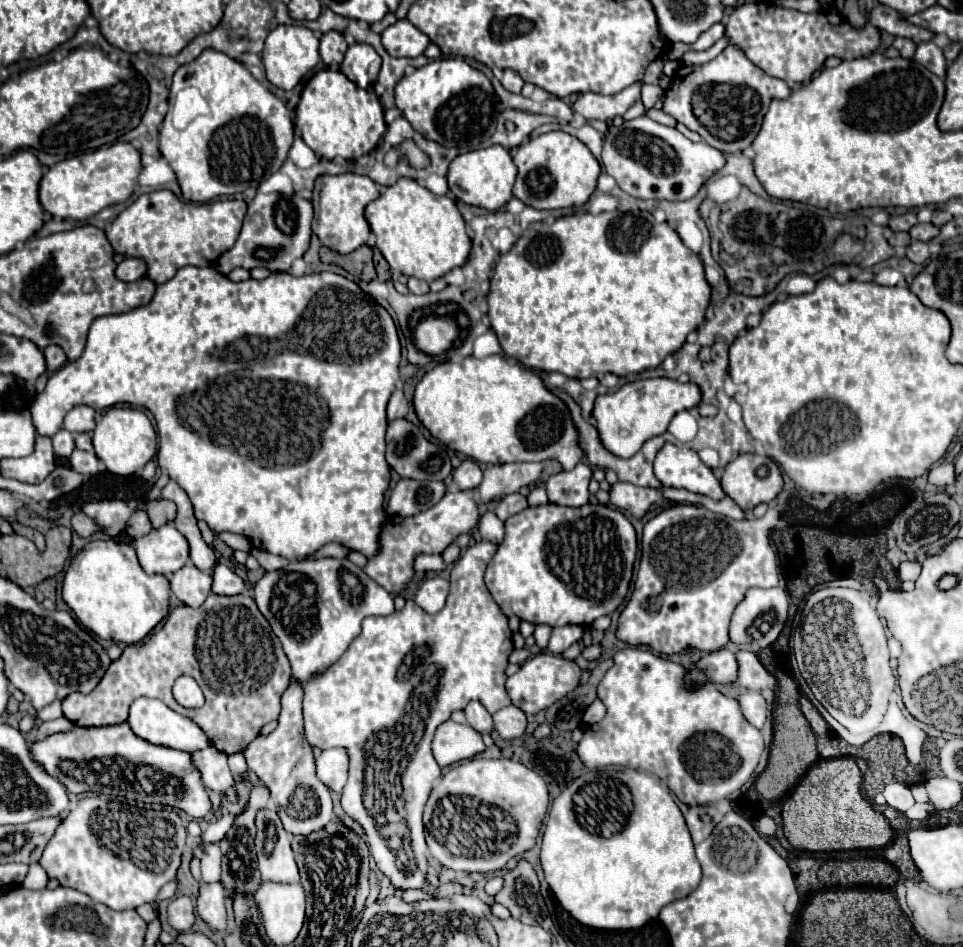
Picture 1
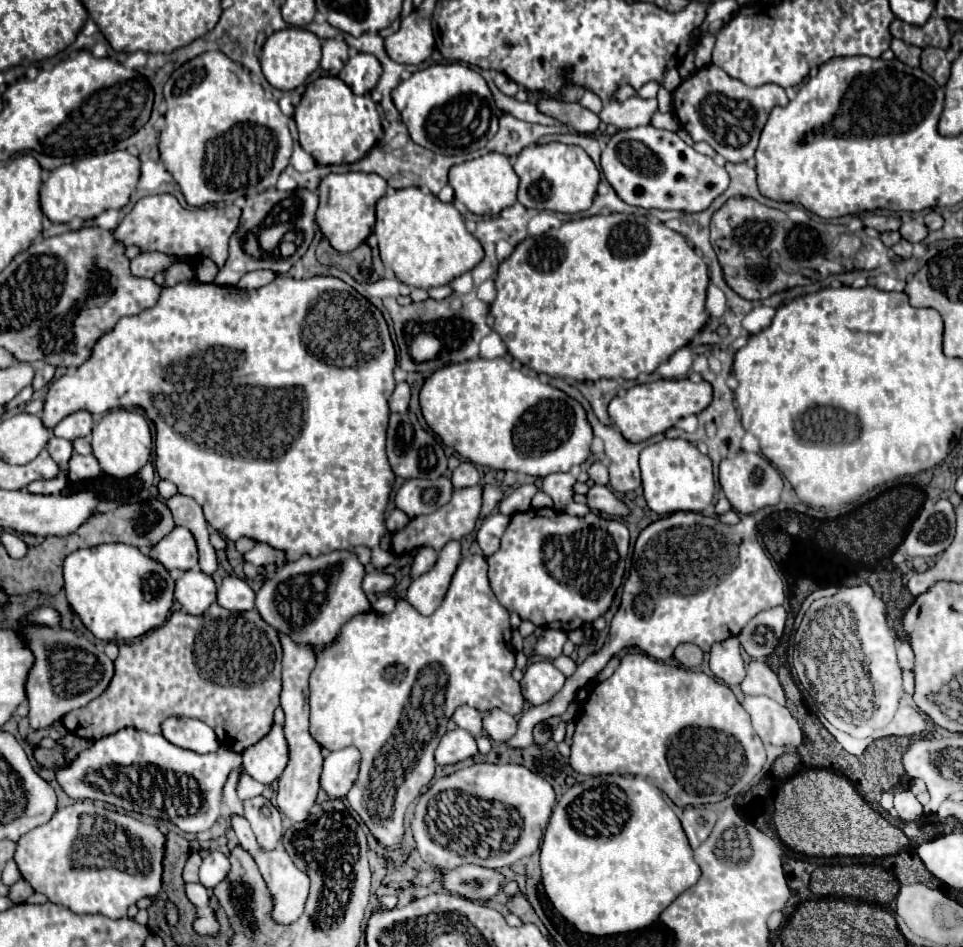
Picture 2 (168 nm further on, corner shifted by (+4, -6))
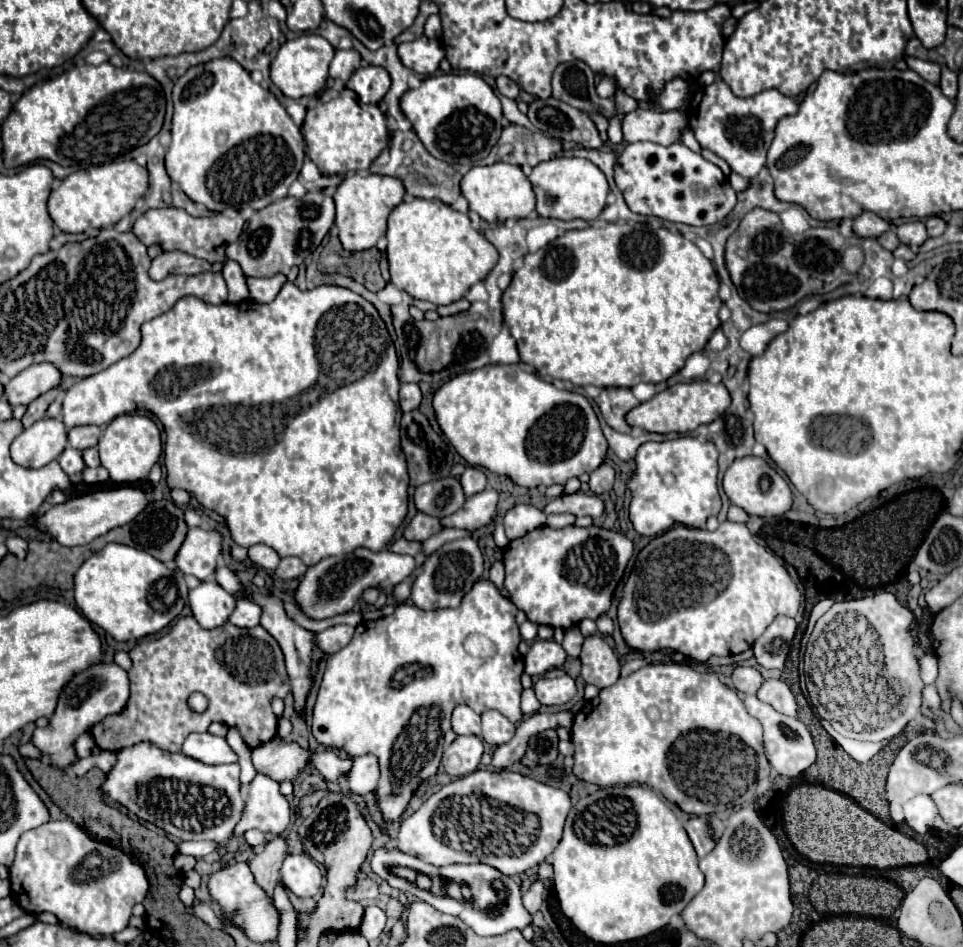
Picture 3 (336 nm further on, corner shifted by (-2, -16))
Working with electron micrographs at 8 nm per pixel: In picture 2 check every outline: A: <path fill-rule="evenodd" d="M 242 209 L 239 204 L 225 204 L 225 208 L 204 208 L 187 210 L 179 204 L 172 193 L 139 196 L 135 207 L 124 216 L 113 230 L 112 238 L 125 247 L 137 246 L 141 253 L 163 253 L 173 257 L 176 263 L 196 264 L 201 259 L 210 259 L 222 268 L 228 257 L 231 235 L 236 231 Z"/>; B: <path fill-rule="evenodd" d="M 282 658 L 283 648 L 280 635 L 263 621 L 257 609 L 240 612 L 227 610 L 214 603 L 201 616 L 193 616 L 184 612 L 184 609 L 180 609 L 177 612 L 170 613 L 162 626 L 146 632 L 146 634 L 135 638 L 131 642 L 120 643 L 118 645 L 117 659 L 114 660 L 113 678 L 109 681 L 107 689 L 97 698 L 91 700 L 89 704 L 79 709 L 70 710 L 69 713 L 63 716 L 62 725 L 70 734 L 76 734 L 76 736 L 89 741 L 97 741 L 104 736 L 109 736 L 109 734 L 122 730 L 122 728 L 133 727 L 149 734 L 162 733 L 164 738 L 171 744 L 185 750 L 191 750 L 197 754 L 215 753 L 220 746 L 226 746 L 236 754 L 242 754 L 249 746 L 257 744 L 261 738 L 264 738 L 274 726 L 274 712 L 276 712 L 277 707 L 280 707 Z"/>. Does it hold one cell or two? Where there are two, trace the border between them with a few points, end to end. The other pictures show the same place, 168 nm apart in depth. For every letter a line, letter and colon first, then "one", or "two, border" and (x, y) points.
A: one
B: two, border (161, 732), (159, 727), (166, 717), (195, 717), (210, 727), (220, 745)

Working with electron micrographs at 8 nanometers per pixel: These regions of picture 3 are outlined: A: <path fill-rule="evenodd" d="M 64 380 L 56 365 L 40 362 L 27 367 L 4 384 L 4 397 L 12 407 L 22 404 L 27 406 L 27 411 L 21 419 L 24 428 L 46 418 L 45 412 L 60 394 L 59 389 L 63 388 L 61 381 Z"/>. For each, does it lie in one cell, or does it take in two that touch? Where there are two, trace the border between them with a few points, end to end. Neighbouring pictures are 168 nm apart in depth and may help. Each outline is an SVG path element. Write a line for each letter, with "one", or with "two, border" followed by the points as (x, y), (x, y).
A: two, border (58, 389), (49, 389), (26, 405)

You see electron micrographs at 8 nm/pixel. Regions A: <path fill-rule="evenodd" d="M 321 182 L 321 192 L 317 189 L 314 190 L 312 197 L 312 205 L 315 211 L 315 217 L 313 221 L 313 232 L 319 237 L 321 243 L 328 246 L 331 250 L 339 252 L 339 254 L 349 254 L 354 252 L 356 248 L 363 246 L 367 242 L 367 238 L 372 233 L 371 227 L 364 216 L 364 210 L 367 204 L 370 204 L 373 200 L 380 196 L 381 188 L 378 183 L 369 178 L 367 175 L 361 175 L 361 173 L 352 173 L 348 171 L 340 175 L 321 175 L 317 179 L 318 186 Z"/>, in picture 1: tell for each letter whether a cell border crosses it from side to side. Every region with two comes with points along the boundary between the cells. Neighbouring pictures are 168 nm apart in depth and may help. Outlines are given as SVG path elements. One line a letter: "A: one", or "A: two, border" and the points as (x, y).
A: one

